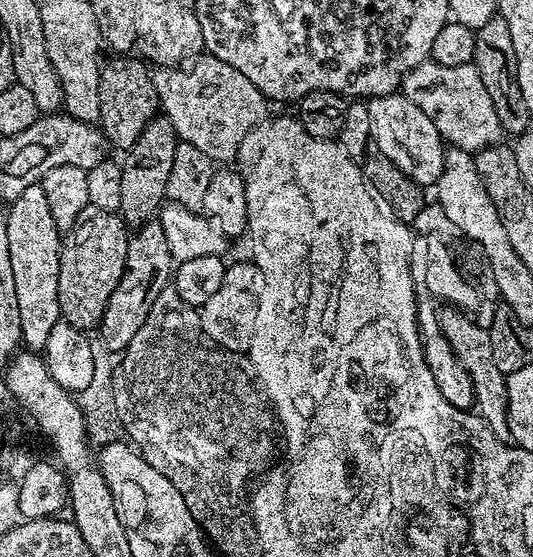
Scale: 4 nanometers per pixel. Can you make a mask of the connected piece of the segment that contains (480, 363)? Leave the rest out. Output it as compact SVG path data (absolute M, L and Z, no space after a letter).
M452 306L442 307L437 316L437 324L441 327L441 336L449 343L455 359L461 363L463 371L469 375L469 384L473 387L473 404L476 415L487 426L487 430L498 434L508 433L507 426L507 379L506 373L499 370L491 351L491 334L488 327L474 320L472 316Z

